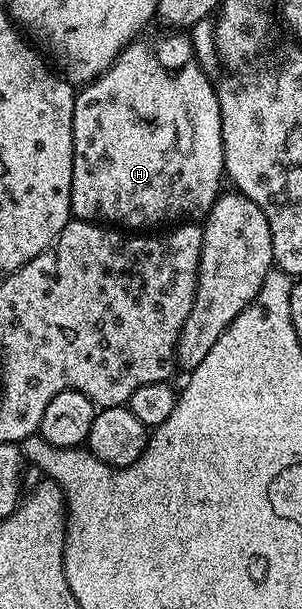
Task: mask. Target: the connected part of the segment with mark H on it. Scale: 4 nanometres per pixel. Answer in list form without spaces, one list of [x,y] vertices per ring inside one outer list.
[[[166,33],[163,39],[158,39],[155,43],[142,42],[129,43],[102,76],[85,84],[74,96],[74,160],[72,161],[72,193],[70,194],[70,210],[73,218],[87,219],[90,223],[117,225],[122,229],[158,229],[161,223],[181,225],[191,221],[205,220],[223,190],[222,183],[224,184],[226,166],[224,165],[224,141],[222,140],[218,92],[211,76],[203,71],[200,65],[198,54],[194,52],[191,36],[186,33]]]

